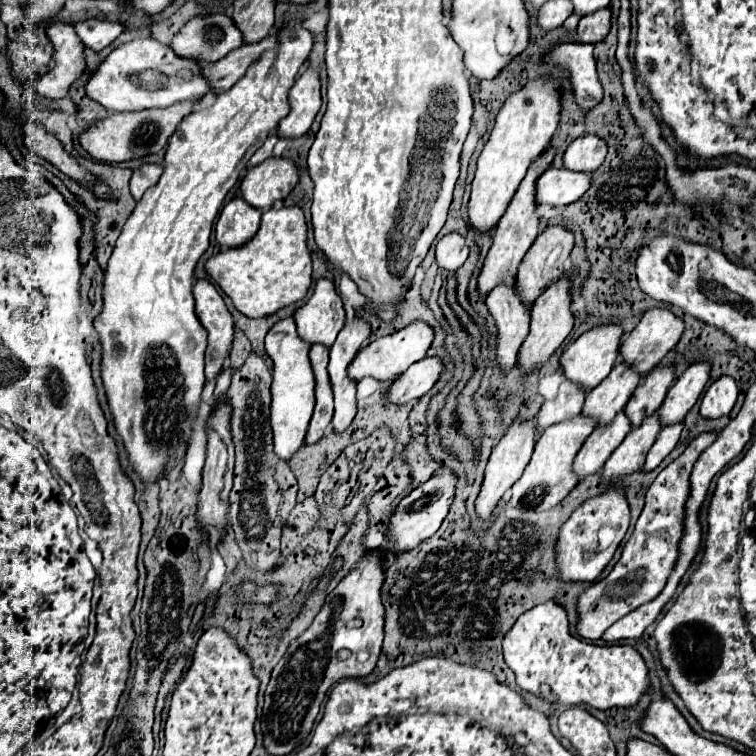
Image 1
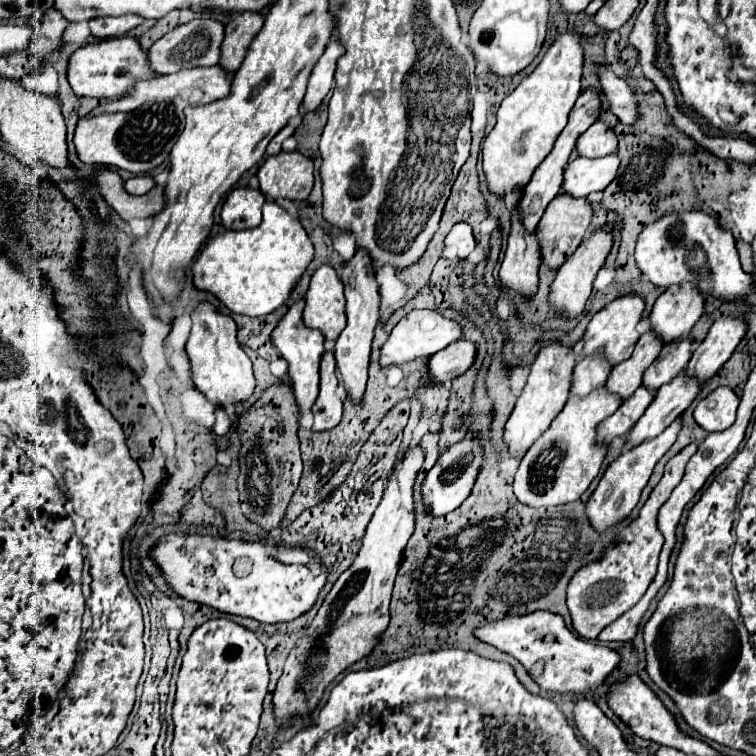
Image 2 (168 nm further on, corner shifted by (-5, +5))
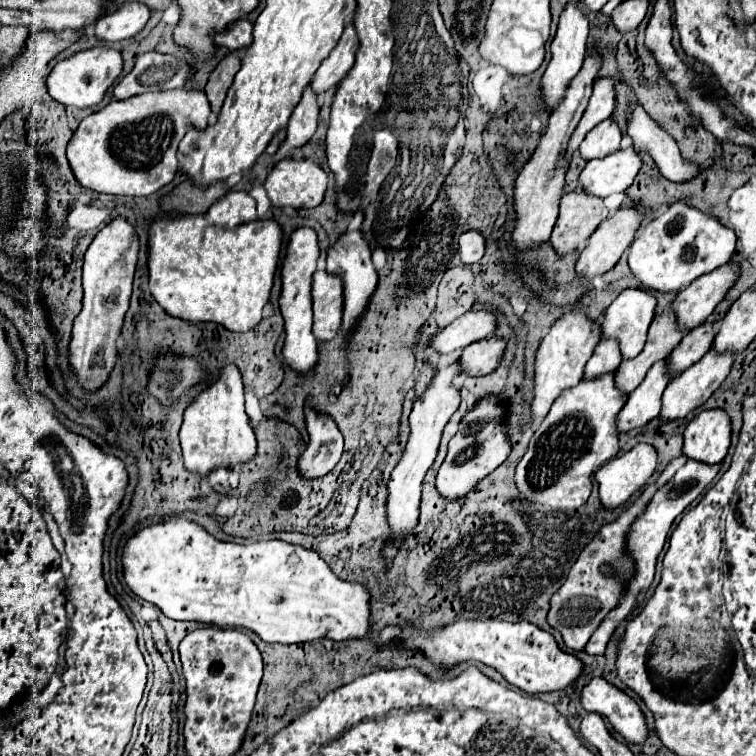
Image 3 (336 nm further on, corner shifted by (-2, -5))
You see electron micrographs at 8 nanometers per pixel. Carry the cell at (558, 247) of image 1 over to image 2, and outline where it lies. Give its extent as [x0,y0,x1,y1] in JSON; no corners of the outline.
[538,195,592,269]

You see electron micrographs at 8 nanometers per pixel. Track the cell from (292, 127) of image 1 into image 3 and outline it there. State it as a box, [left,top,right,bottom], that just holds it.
[311,23,359,91]

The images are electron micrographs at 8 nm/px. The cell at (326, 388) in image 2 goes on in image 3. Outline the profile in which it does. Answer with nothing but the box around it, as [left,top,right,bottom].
[297,407,343,479]

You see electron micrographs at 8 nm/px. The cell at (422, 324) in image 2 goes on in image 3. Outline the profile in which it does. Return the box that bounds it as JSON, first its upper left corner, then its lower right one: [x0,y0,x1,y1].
[431,309,497,353]

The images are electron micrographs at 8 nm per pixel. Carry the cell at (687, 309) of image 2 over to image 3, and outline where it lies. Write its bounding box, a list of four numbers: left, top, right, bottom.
[673,261,739,329]

